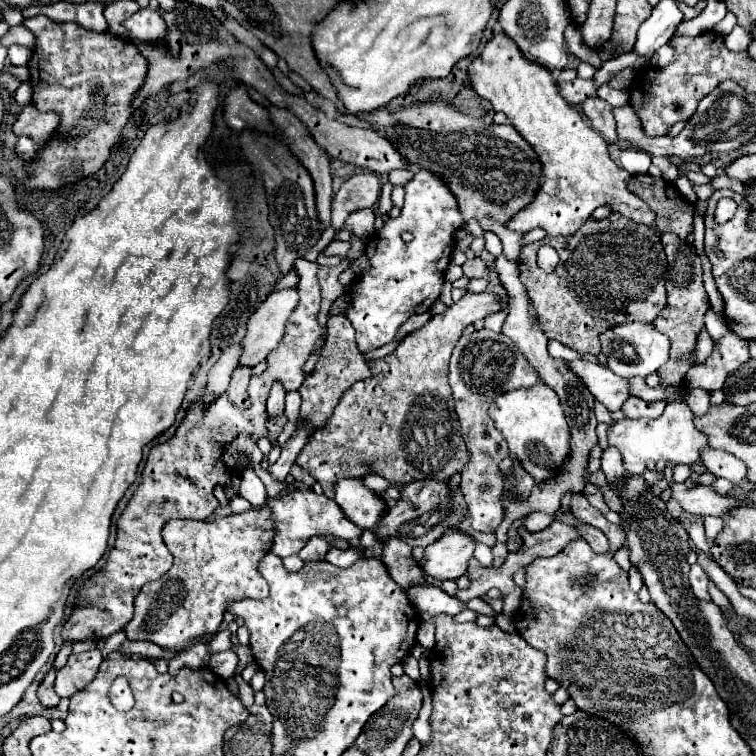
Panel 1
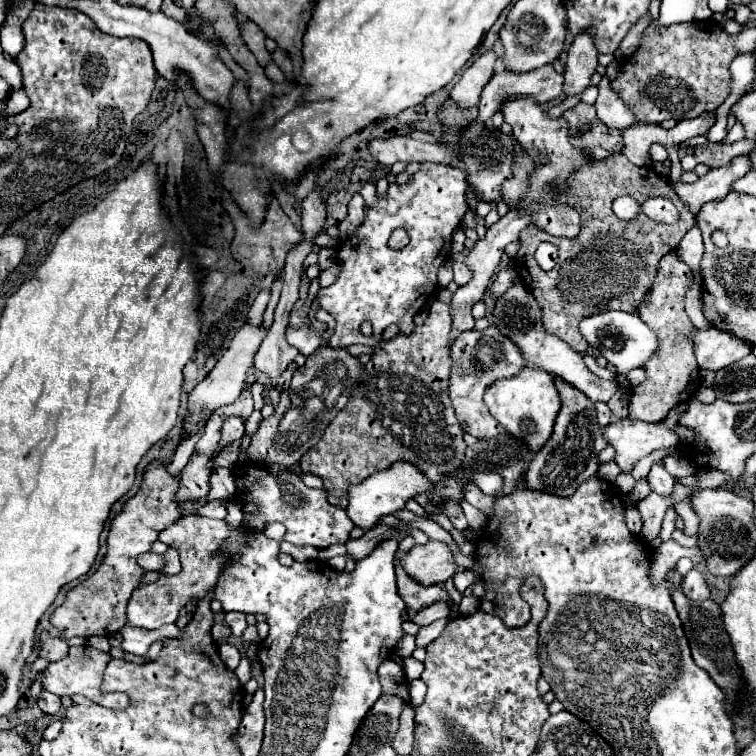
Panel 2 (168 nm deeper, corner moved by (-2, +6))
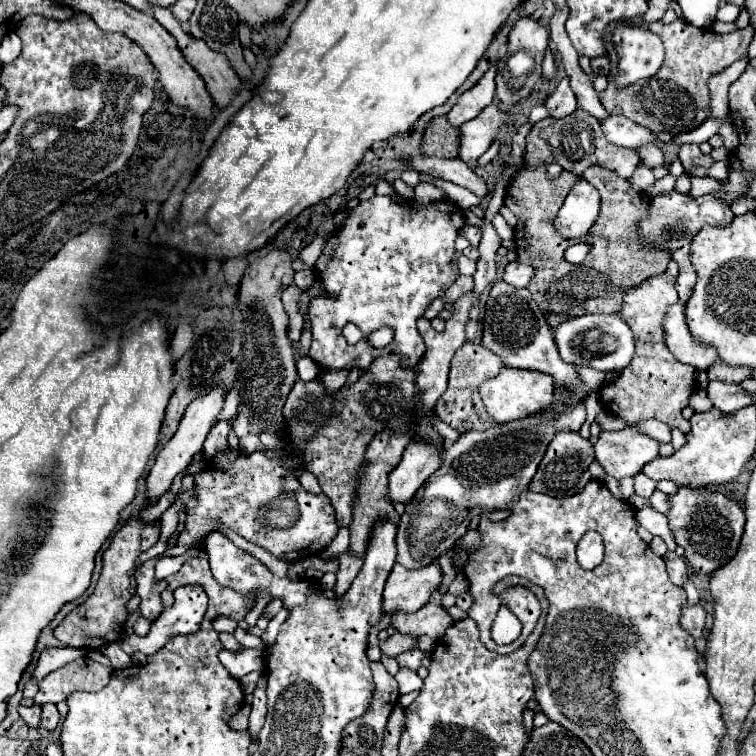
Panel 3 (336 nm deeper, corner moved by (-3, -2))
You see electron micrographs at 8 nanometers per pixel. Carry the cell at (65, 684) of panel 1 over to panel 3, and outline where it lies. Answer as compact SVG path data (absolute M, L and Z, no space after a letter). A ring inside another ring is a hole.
M77 658L63 668L49 672L39 682L39 692L35 696L37 704L61 702L71 696L71 692L99 692L111 680L113 668L103 666L91 658Z

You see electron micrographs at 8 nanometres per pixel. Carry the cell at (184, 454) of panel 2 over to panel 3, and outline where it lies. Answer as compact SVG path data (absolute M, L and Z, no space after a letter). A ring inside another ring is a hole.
M171 490L169 492L165 492L163 496L161 496L161 500L157 500L155 504L149 504L149 506L145 506L143 510L141 510L140 515L145 518L145 520L159 520L161 518L161 514L171 506L171 500L169 500L169 496L171 496Z

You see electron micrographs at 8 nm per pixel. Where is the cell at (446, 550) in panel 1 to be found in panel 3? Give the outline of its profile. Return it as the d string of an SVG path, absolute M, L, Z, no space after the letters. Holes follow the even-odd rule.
M431 562L417 570L409 570L401 564L395 564L385 584L383 612L417 612L433 598L433 594L439 590L441 580L443 572L437 562Z

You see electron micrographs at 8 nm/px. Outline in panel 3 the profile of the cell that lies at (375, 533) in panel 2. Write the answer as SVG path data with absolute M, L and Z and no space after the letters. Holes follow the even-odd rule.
M351 552L339 554L339 570L337 570L337 586L335 586L337 596L347 592L347 588L353 584L355 576L359 574L361 566L363 566L363 558L359 558Z

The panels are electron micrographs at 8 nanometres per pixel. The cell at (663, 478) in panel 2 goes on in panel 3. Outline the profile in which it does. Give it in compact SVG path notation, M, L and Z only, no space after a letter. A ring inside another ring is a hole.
M639 472L639 474L635 476L635 494L643 496L643 498L647 500L647 498L651 498L651 494L653 494L655 490L657 490L655 480L651 480L651 478L645 476L643 472Z

